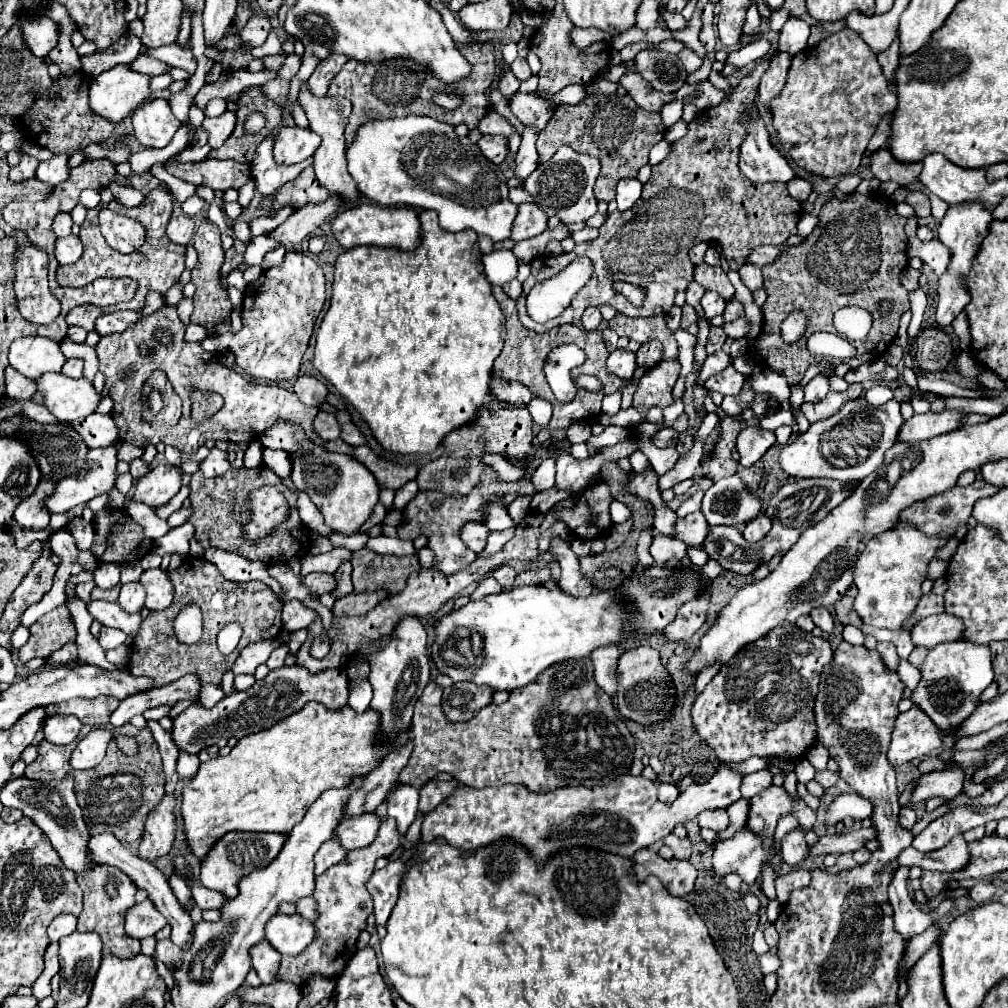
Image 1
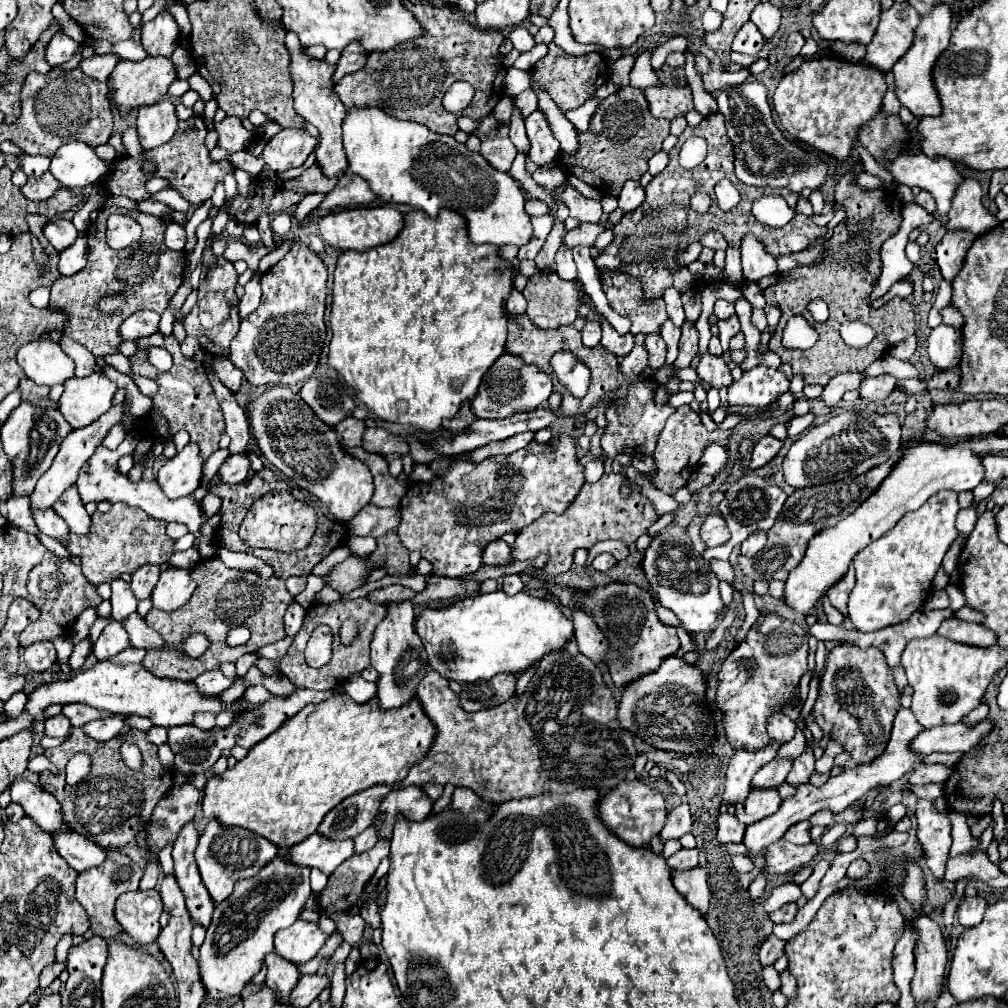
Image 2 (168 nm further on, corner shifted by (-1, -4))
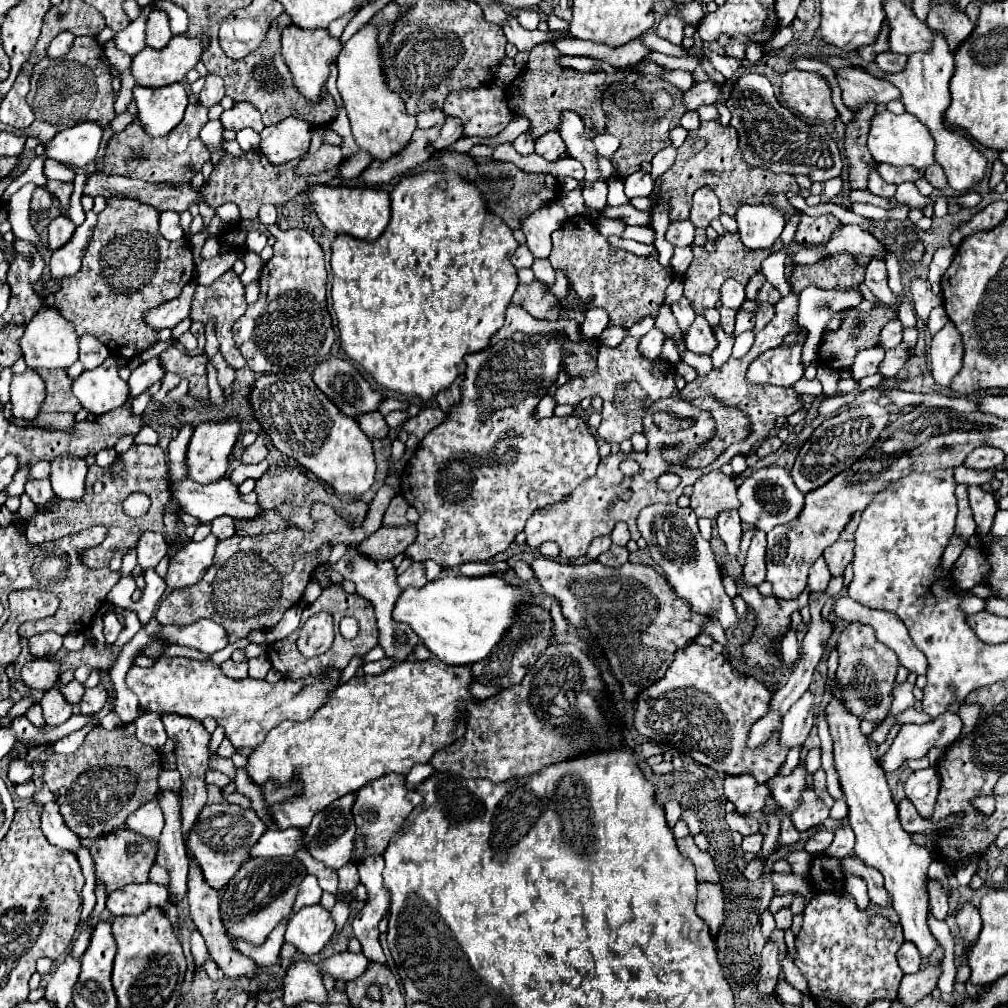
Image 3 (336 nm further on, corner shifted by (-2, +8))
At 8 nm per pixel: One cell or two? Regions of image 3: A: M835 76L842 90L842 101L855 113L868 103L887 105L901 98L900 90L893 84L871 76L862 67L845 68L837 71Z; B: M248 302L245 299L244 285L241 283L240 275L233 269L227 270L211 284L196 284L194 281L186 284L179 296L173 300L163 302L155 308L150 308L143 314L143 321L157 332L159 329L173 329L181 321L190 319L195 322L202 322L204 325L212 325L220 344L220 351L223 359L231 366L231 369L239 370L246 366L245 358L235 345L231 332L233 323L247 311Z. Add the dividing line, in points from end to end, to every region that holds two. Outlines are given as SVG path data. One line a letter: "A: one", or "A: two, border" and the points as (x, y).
A: one
B: two, border (196, 284), (192, 293), (188, 318)

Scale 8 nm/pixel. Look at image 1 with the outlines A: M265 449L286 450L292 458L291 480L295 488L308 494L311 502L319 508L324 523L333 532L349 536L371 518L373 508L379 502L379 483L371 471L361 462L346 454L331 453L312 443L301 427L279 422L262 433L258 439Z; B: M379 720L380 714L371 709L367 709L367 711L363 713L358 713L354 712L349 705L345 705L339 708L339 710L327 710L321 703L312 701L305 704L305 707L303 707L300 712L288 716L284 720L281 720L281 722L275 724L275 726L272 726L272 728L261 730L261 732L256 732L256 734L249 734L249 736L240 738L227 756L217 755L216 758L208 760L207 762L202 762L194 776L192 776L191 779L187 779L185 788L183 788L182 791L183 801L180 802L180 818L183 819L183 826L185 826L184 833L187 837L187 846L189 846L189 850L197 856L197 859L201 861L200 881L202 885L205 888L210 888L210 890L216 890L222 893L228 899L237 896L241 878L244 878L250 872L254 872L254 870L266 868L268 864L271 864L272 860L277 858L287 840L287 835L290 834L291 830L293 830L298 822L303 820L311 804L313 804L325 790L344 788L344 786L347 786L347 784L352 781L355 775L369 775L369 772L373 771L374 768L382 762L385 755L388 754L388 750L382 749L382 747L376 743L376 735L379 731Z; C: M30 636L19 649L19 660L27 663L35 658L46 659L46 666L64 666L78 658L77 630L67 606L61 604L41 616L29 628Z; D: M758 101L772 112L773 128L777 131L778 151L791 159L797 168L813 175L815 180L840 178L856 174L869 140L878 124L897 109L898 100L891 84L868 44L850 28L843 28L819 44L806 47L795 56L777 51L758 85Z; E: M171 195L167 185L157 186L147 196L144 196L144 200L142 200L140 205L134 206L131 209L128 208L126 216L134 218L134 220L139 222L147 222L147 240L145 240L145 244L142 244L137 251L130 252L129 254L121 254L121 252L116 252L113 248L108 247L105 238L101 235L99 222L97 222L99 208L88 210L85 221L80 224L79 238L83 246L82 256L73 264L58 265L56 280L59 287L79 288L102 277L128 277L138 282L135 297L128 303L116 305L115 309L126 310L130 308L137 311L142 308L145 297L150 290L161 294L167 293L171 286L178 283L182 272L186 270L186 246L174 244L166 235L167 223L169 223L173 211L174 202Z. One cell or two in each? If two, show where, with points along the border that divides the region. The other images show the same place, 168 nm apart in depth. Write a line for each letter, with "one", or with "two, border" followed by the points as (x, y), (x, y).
A: one
B: two, border (286, 835), (279, 832), (232, 830), (225, 833), (212, 846), (202, 861)
C: two, border (73, 642), (65, 643), (45, 658)
D: two, border (792, 57), (784, 85), (771, 103), (772, 111)
E: one

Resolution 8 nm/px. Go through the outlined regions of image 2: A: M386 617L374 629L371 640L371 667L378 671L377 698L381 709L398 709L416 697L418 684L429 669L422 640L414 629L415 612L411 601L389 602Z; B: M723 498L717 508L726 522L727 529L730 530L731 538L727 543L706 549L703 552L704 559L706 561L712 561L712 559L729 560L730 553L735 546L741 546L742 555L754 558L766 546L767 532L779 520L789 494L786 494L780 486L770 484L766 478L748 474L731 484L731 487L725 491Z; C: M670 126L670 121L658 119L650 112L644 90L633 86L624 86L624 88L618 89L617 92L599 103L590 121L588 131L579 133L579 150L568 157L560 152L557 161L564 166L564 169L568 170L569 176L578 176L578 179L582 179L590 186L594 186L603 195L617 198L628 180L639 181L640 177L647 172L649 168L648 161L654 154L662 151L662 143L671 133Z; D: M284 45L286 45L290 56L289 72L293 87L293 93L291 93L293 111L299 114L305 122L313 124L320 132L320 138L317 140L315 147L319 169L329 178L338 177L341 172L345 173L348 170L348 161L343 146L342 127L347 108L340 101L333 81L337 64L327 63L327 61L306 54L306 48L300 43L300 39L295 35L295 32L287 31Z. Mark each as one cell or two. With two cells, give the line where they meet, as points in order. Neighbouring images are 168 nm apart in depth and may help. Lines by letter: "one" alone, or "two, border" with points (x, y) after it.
A: one
B: two, border (766, 533), (759, 530), (754, 531), (741, 545)
C: one
D: one

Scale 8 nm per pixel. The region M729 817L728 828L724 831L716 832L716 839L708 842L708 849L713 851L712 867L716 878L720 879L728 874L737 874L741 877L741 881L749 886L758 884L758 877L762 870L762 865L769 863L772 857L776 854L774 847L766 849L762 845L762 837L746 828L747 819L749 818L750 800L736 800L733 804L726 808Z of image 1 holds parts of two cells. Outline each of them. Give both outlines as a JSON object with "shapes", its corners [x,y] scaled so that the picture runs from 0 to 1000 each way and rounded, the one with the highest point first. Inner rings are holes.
{"shapes":[[[[736,791],[734,794],[730,794],[727,798],[720,802],[723,811],[722,821],[718,824],[710,825],[710,832],[706,835],[702,835],[702,842],[708,844],[711,840],[711,836],[716,836],[718,833],[727,831],[731,825],[741,819],[741,813],[743,812],[744,794],[738,794]]],[[[736,821],[727,831],[711,836],[706,848],[710,871],[731,867],[743,879],[752,877],[756,858],[763,856],[770,847],[768,840],[760,842],[756,830],[742,821]]]]}

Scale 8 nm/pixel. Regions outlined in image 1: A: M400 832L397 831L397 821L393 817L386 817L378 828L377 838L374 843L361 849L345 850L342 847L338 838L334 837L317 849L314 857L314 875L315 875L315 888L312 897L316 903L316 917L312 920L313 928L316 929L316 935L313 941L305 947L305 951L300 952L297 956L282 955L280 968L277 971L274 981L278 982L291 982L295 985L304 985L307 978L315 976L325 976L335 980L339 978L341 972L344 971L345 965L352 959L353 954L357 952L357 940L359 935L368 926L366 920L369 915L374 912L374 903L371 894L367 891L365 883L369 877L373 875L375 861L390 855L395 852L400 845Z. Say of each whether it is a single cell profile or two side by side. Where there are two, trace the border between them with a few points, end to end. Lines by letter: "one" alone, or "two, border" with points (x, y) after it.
A: two, border (348, 851), (340, 862), (334, 863), (320, 874), (315, 875)

